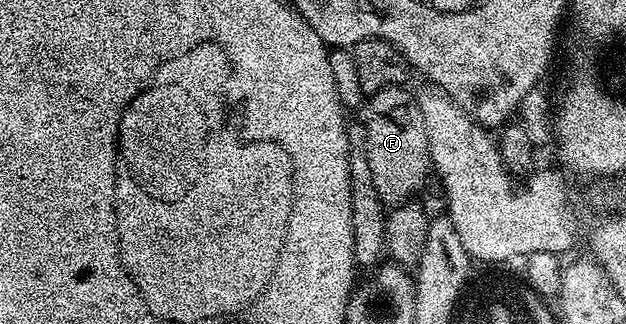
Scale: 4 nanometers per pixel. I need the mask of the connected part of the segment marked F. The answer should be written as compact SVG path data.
M397 86L395 88L383 88L377 92L371 93L366 100L366 109L368 108L368 117L362 120L362 125L365 130L364 143L366 145L366 153L369 158L370 171L374 176L374 185L375 189L378 190L378 196L381 199L381 202L385 206L395 206L399 204L404 204L408 201L411 201L416 191L423 186L424 183L428 180L428 172L430 176L430 169L432 168L432 155L428 152L428 139L426 138L426 126L424 125L424 119L422 118L422 110L418 106L416 101L416 96L413 93L408 93L409 89L404 86Z

